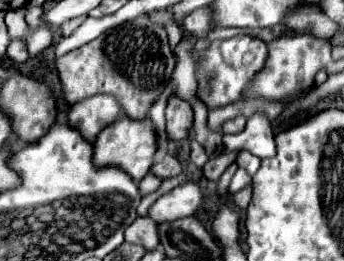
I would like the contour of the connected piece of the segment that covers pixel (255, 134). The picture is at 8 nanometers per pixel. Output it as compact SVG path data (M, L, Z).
M252 115L246 123L246 129L238 135L230 135L224 139L226 149L246 149L258 159L268 159L276 155L274 133L270 129L270 119L266 115Z

